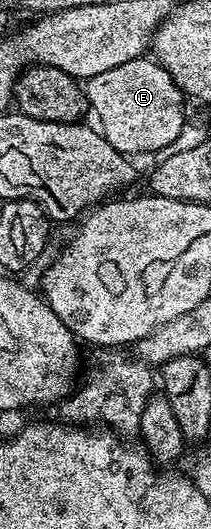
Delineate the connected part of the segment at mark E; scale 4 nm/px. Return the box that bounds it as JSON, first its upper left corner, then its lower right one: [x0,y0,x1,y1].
[84,57,186,156]

